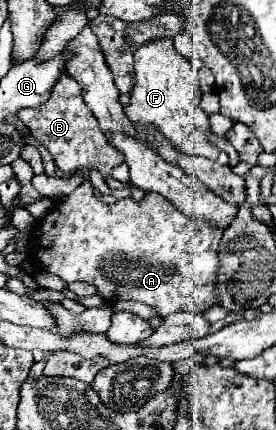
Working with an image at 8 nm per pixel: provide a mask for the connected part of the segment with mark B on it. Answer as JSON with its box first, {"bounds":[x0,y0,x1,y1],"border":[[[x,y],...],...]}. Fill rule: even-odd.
{"bounds":[17,75,123,179],"border":[[[63,75],[63,77],[57,81],[57,85],[53,87],[53,91],[51,91],[51,95],[49,95],[49,101],[45,101],[45,103],[39,105],[39,107],[21,109],[21,111],[17,113],[17,117],[31,129],[31,135],[51,153],[51,157],[55,159],[55,163],[57,163],[57,167],[59,167],[61,173],[71,173],[71,171],[75,171],[75,169],[83,169],[83,167],[85,167],[85,169],[97,169],[97,171],[103,175],[103,179],[109,179],[111,173],[113,173],[113,169],[123,163],[123,155],[119,155],[119,151],[115,151],[115,149],[107,143],[107,137],[99,131],[99,121],[97,121],[97,117],[91,113],[91,109],[89,109],[87,103],[83,101],[83,89],[81,89],[81,85],[79,85],[73,77],[69,77],[69,75]]]}

